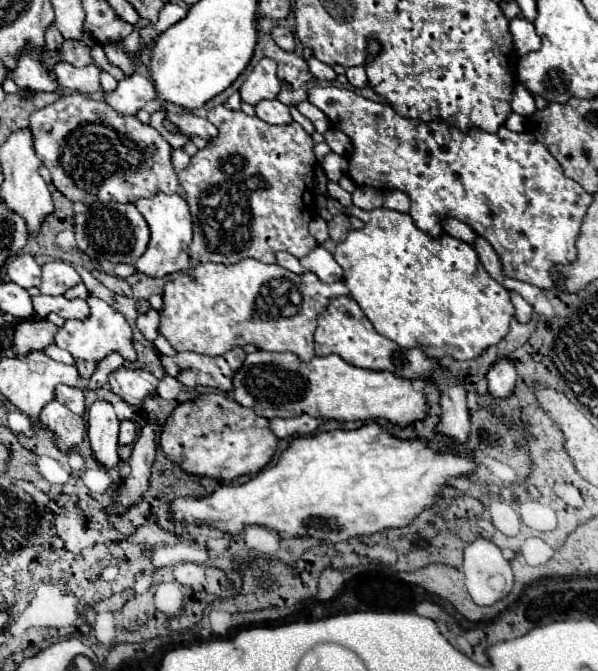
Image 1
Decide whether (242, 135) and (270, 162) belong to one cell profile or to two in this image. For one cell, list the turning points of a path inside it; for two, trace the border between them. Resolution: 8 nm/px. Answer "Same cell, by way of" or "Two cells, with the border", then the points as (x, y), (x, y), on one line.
Same cell, by way of (252, 139), (268, 162)

